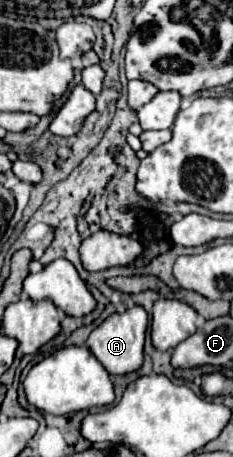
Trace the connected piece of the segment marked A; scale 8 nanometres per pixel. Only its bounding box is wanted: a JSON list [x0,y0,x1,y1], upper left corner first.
[86,306,148,374]

